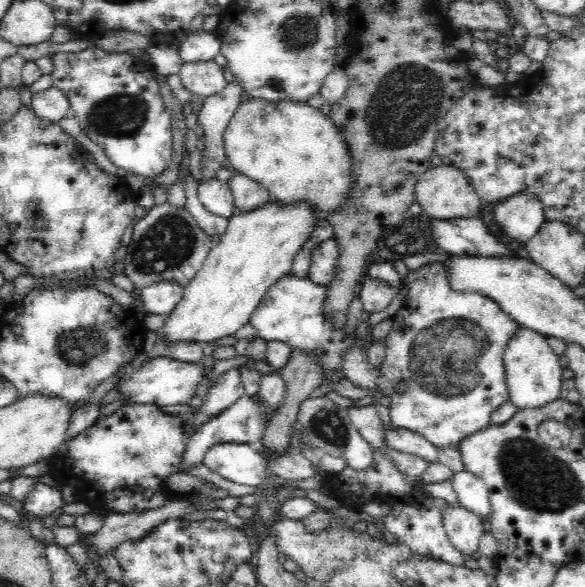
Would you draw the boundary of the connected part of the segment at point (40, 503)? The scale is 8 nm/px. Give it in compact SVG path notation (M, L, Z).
M37 481L22 502L21 509L24 514L32 513L42 520L55 513L63 505L61 492L57 487L47 486Z

